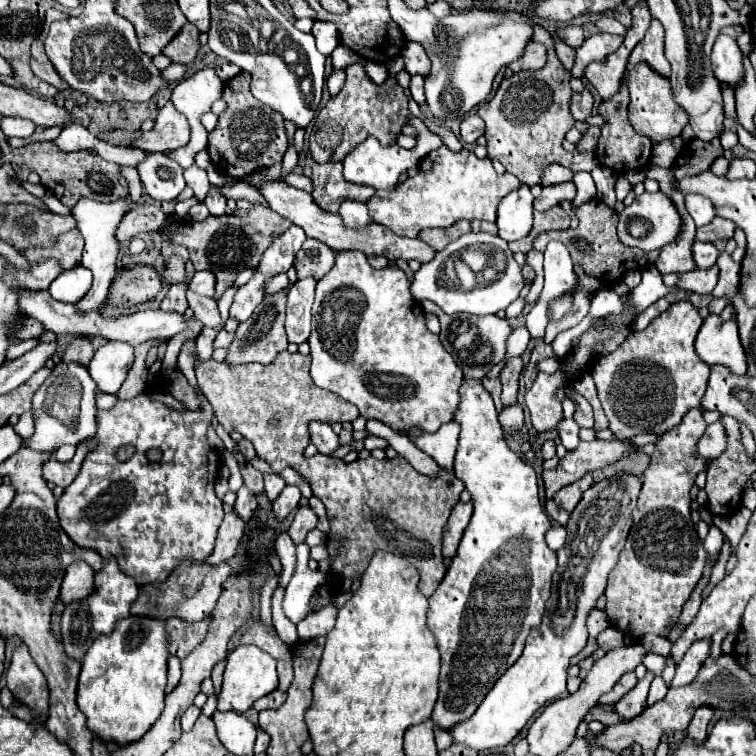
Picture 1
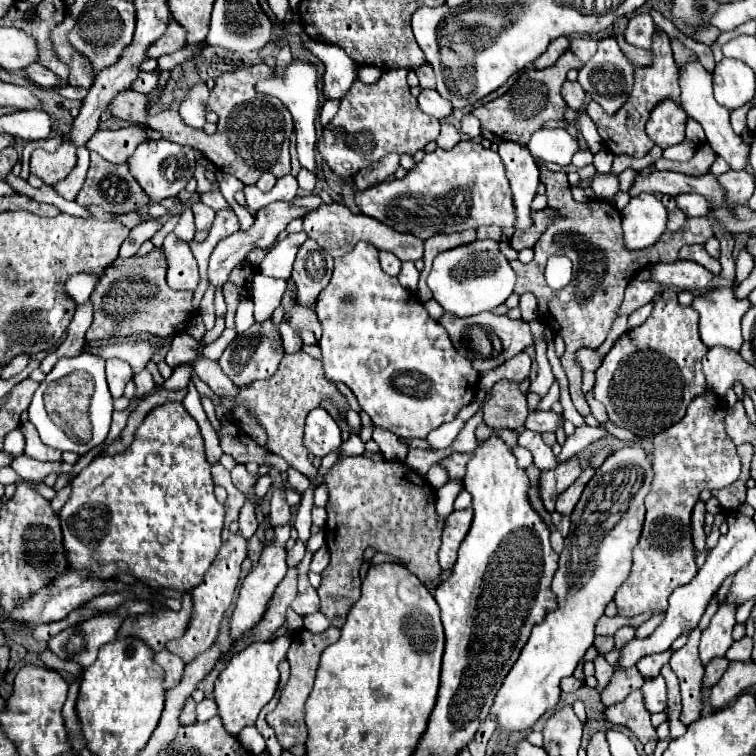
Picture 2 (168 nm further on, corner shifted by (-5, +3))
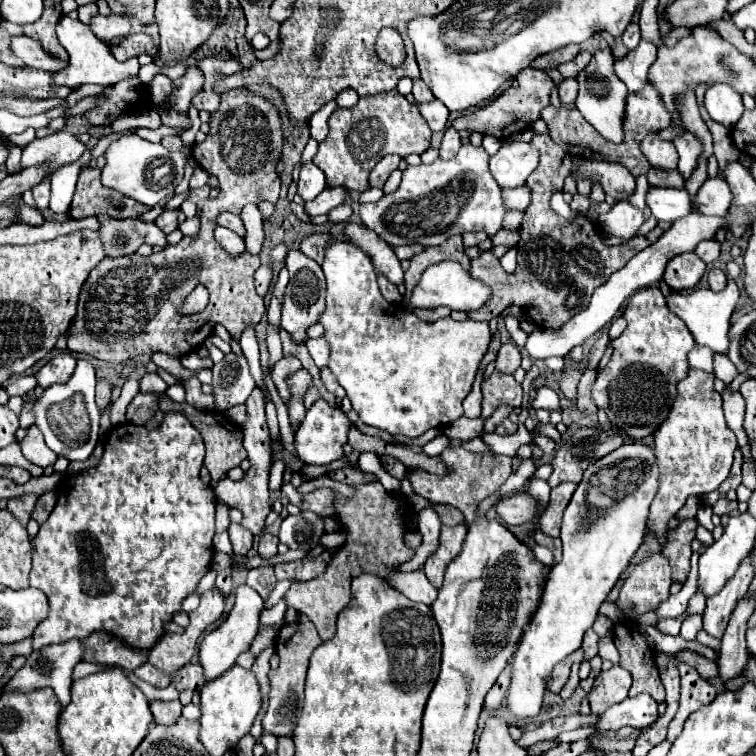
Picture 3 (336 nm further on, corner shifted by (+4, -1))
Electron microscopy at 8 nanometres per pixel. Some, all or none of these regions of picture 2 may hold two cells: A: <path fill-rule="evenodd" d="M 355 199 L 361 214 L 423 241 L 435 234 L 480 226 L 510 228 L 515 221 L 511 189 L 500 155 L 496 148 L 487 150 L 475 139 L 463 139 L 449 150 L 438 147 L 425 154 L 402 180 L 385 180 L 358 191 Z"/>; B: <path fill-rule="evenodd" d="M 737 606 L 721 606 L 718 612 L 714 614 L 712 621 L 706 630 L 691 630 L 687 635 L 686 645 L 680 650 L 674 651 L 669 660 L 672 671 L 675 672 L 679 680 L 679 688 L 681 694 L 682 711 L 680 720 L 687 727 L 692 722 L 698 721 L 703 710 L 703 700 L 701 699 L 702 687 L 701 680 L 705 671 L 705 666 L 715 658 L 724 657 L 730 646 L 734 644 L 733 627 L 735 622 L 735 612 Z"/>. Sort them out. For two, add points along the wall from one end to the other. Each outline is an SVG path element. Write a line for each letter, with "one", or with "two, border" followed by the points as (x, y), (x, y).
A: one
B: two, border (703, 631), (698, 640), (696, 654), (704, 667)

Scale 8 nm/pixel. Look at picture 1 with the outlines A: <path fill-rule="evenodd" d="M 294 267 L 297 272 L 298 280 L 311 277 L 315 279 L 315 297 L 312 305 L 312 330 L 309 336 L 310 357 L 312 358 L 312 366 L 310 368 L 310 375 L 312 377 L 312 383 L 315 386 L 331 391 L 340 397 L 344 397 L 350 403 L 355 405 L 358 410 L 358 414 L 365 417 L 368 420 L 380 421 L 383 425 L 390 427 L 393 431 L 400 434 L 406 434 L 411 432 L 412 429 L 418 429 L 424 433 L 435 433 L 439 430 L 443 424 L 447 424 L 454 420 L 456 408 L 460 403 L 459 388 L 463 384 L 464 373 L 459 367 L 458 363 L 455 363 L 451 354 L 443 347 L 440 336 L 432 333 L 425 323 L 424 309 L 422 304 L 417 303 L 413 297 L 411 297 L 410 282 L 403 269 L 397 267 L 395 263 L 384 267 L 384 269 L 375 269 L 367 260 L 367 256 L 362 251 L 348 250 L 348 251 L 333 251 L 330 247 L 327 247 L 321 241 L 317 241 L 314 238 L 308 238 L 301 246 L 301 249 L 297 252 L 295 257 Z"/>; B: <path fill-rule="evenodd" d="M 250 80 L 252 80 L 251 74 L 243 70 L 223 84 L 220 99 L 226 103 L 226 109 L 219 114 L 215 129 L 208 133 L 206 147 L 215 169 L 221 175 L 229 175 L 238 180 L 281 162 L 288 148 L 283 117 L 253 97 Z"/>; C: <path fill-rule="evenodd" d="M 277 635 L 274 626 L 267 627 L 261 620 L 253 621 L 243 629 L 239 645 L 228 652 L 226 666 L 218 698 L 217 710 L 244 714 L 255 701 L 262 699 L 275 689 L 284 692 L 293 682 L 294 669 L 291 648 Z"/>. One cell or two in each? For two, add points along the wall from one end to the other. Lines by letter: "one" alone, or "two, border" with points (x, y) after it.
A: two, border (336, 252), (331, 268), (316, 282)
B: one
C: two, border (239, 644), (254, 644), (272, 656), (275, 660), (278, 687)

